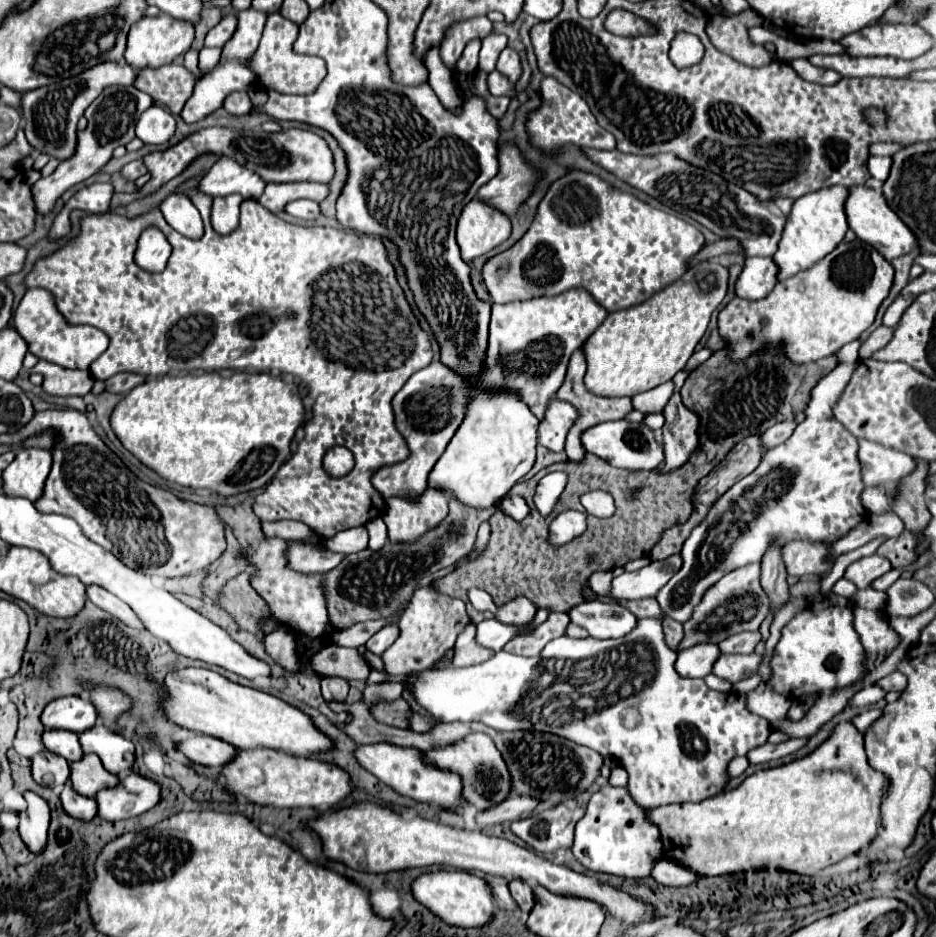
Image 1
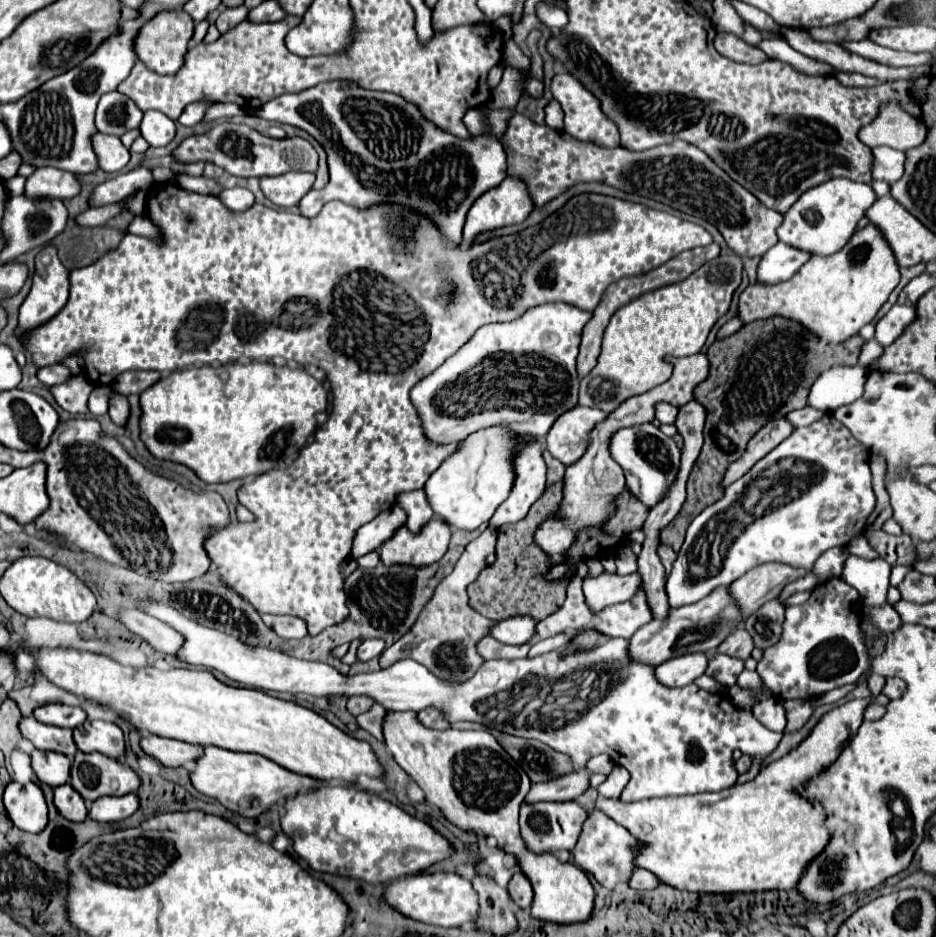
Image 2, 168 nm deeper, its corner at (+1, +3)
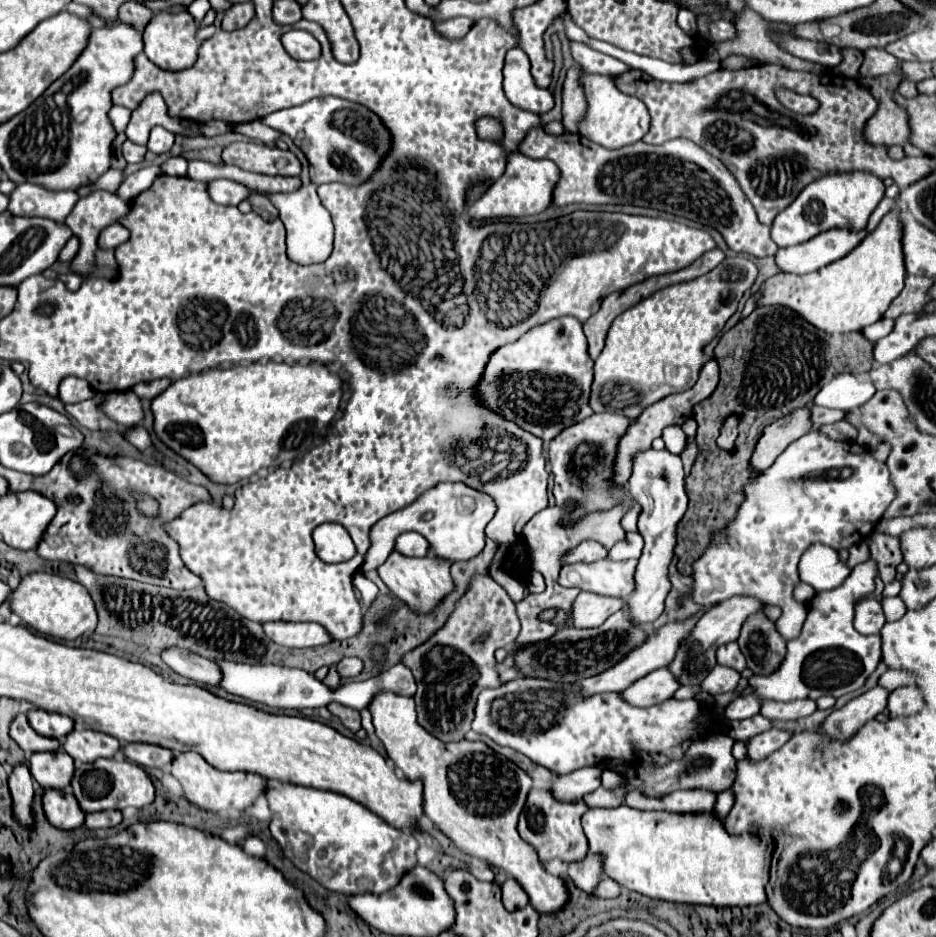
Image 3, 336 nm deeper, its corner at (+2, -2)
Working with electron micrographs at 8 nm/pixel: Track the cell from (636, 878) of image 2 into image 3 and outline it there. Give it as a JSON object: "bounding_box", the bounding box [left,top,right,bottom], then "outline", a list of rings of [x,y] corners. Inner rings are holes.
{"bounding_box":[595,878,621,898],"outline":[[[605,878],[605,880],[597,886],[595,896],[601,896],[601,898],[617,898],[617,896],[621,896],[621,886],[619,886],[615,880]]]}

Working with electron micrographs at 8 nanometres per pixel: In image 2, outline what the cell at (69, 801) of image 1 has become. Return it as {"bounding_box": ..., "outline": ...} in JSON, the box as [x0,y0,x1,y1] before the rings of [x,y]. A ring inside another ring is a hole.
{"bounding_box":[54,783,88,821],"outline":[[[68,783],[54,789],[54,805],[56,805],[58,813],[62,817],[66,817],[68,821],[82,821],[88,815],[84,799]]]}

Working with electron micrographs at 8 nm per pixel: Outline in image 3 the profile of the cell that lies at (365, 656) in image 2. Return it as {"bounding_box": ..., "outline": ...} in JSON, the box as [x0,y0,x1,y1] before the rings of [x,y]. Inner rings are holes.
{"bounding_box":[339,656,363,678],"outline":[[[351,656],[351,658],[345,658],[345,660],[341,660],[339,662],[339,674],[343,676],[343,678],[349,678],[349,676],[357,676],[361,670],[363,670],[363,660],[361,658],[355,658],[355,656]]]}

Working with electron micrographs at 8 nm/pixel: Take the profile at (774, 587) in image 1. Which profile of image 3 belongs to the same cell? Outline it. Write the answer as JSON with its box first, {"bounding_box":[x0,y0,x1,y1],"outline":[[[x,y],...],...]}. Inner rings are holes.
{"bounding_box":[737,612,787,674],"outline":[[[763,612],[745,620],[737,642],[753,674],[773,672],[781,664],[787,646],[783,636],[779,636],[775,622],[771,622]]]}

